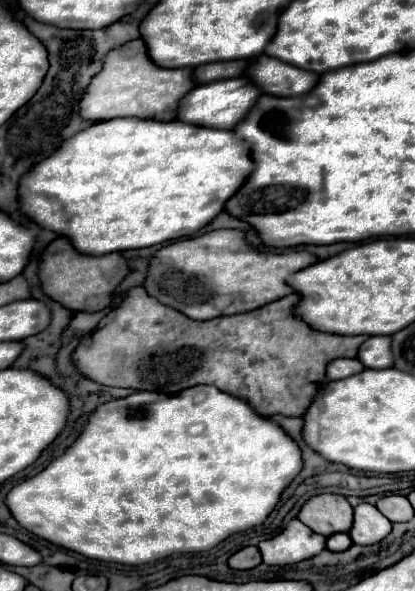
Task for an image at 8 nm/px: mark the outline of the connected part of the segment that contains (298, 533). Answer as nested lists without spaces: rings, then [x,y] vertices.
[[[293,518],[287,528],[265,542],[259,542],[263,562],[271,566],[295,564],[319,554],[325,548],[325,536],[309,530],[301,520]]]

